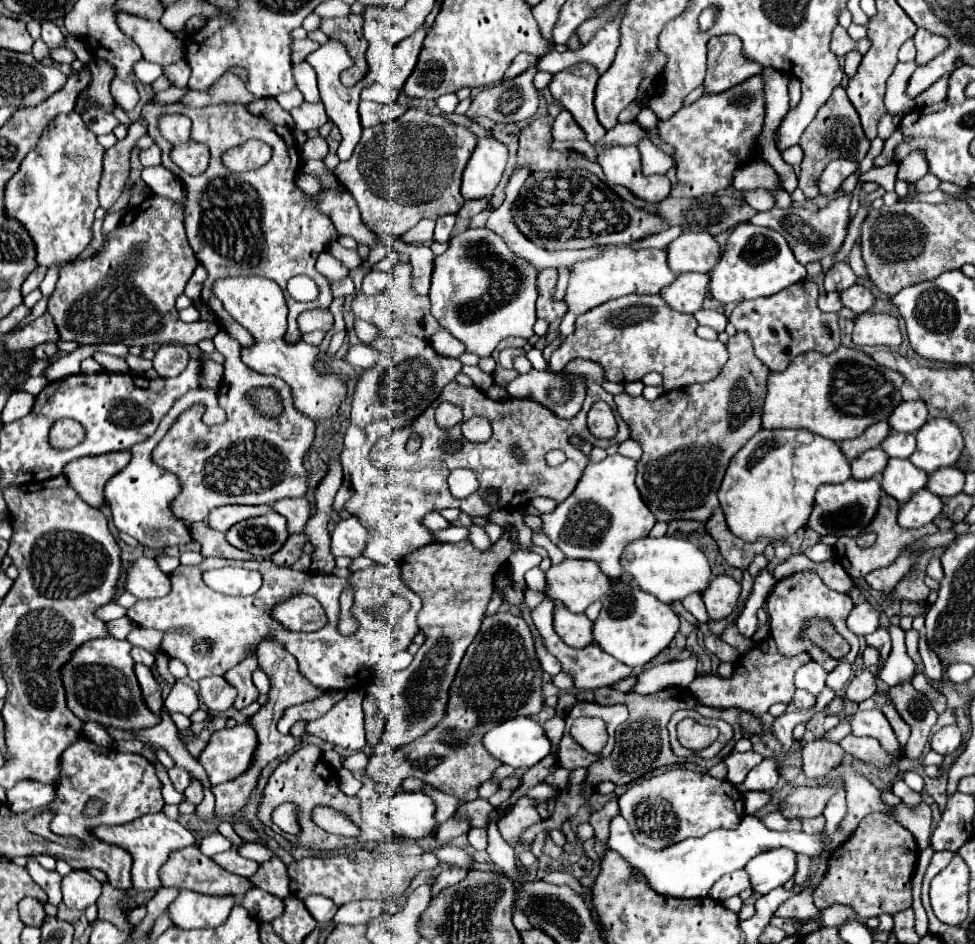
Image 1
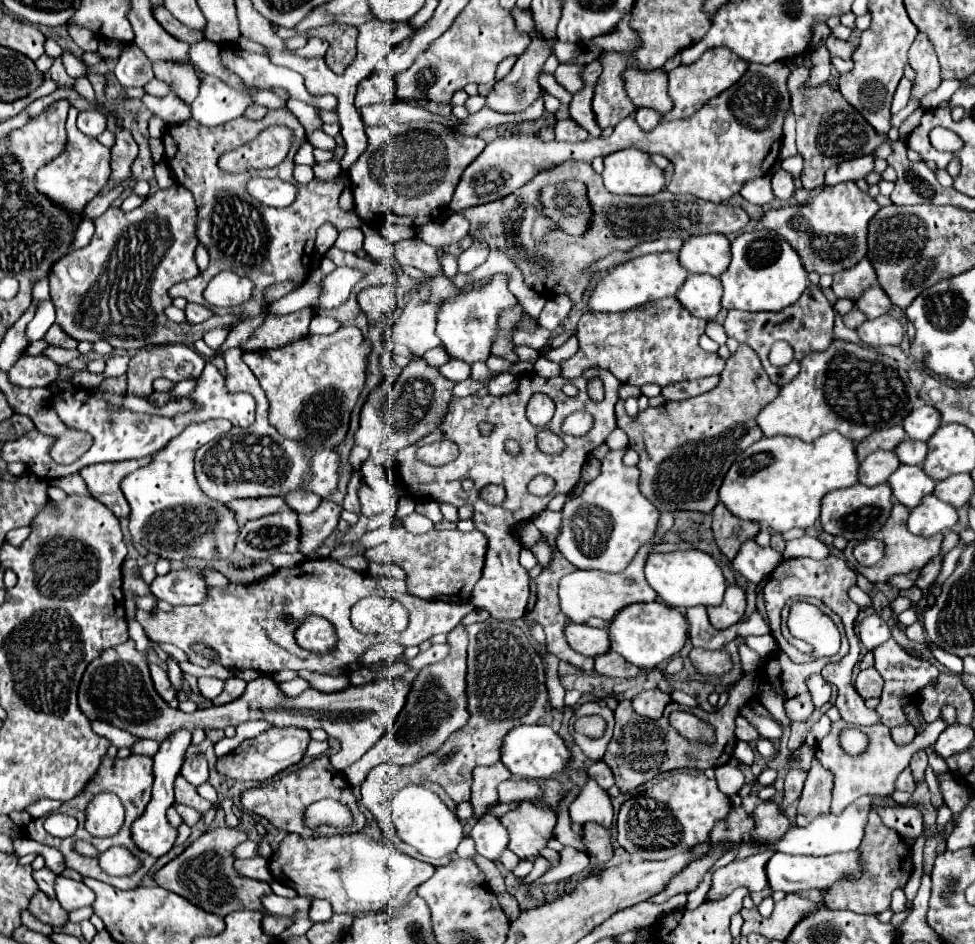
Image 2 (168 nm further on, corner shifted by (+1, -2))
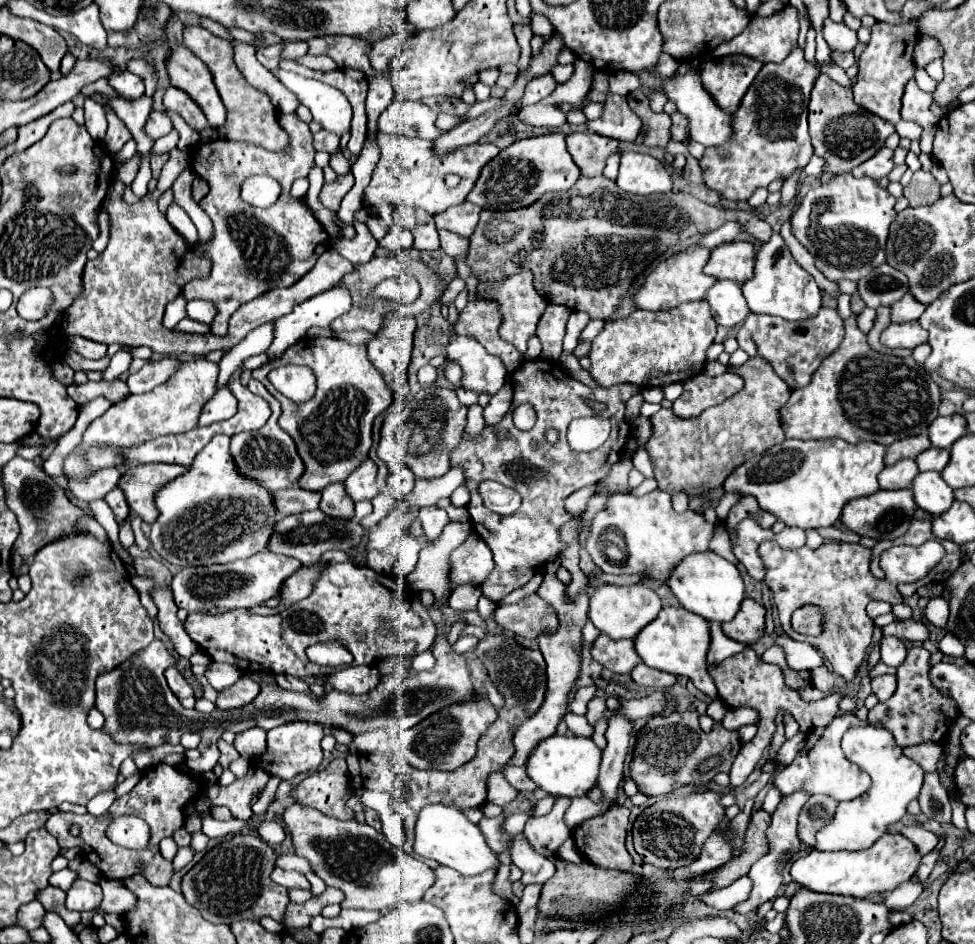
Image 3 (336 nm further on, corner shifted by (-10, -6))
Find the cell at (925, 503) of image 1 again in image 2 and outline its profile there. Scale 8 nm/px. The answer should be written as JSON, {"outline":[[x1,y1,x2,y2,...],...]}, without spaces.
{"outline":[[930,494,922,500,920,506,916,506,910,512,908,530,918,536,932,536,936,532,950,530,956,522,958,522,956,508]]}

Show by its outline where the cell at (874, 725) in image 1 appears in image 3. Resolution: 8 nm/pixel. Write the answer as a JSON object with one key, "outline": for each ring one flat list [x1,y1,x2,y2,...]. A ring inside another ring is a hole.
{"outline":[[763,542,759,546,759,554,769,568,765,582,773,592,773,600,779,610,779,620,785,634,793,640,807,642,813,648,821,650,825,662,833,666,833,672,843,676,845,682,851,682,857,676,861,662,867,658,867,648,871,646,875,628,873,620,865,612,865,606,871,600,885,600,889,604,903,602,897,586,871,574,871,550,859,544,825,542,825,546,821,546,819,550,809,550,805,546,797,550,783,550,777,542],[805,604,819,604,827,610,829,618,833,618,829,620,823,636,819,638,801,636,791,628,791,614]]}

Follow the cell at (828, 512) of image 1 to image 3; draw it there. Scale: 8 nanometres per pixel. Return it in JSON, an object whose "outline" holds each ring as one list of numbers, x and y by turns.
{"outline":[[879,490,875,494,853,498,841,514,841,524,859,536,869,536,877,542,881,540,895,540,907,532,911,516,915,512,915,502,911,496,911,490]]}

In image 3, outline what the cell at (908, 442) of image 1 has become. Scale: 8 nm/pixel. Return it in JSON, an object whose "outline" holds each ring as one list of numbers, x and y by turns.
{"outline":[[933,446,927,448,927,452,921,452,915,458,915,462,917,462,921,472,925,472,925,470,941,472,945,468,947,460,949,460,949,450,941,450,941,448,933,448]]}

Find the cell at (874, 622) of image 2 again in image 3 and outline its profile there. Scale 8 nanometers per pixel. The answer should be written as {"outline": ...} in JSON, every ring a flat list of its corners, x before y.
{"outline":[[883,636,879,648,881,648,881,662,885,662,887,666,899,666,907,656,905,644,895,636]]}

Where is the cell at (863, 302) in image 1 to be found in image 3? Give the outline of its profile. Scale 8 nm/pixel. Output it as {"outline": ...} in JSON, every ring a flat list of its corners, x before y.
{"outline":[[905,294,899,302,895,302,891,306,891,320,893,322,911,322,911,320,917,320,921,314,923,314,925,306,915,302,911,294]]}

